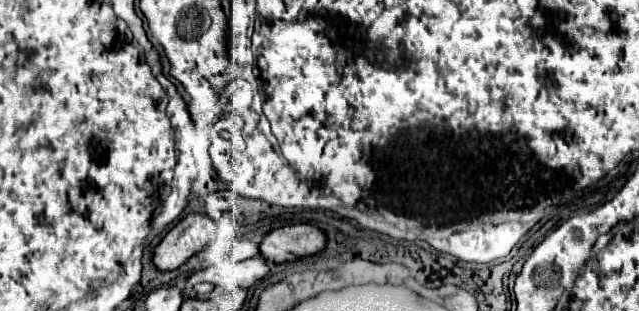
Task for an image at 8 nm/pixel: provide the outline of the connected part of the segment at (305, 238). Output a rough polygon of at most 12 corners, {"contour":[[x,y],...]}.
{"contour":[[310,224],[284,226],[260,242],[272,264],[316,254],[324,234]]}

